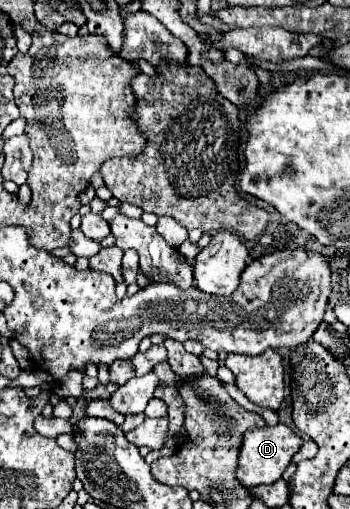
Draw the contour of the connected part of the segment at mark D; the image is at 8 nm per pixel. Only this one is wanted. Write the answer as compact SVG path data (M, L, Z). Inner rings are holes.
M285 424L247 430L247 434L243 434L243 442L239 448L239 466L235 470L235 478L245 488L261 486L261 484L273 484L275 480L281 478L283 470L289 466L293 454L301 448L301 444L303 444L303 438L299 434L295 434Z

